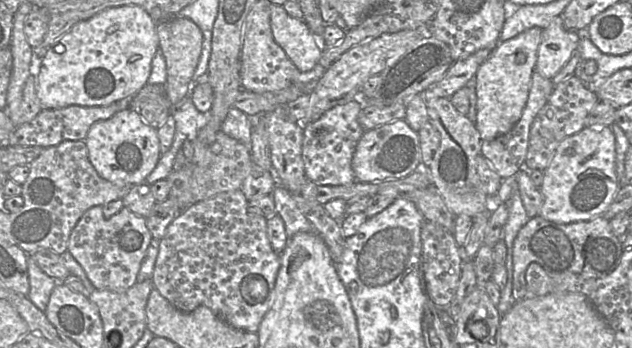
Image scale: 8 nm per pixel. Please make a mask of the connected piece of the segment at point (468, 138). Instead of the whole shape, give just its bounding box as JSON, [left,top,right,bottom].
[419,90,497,217]

